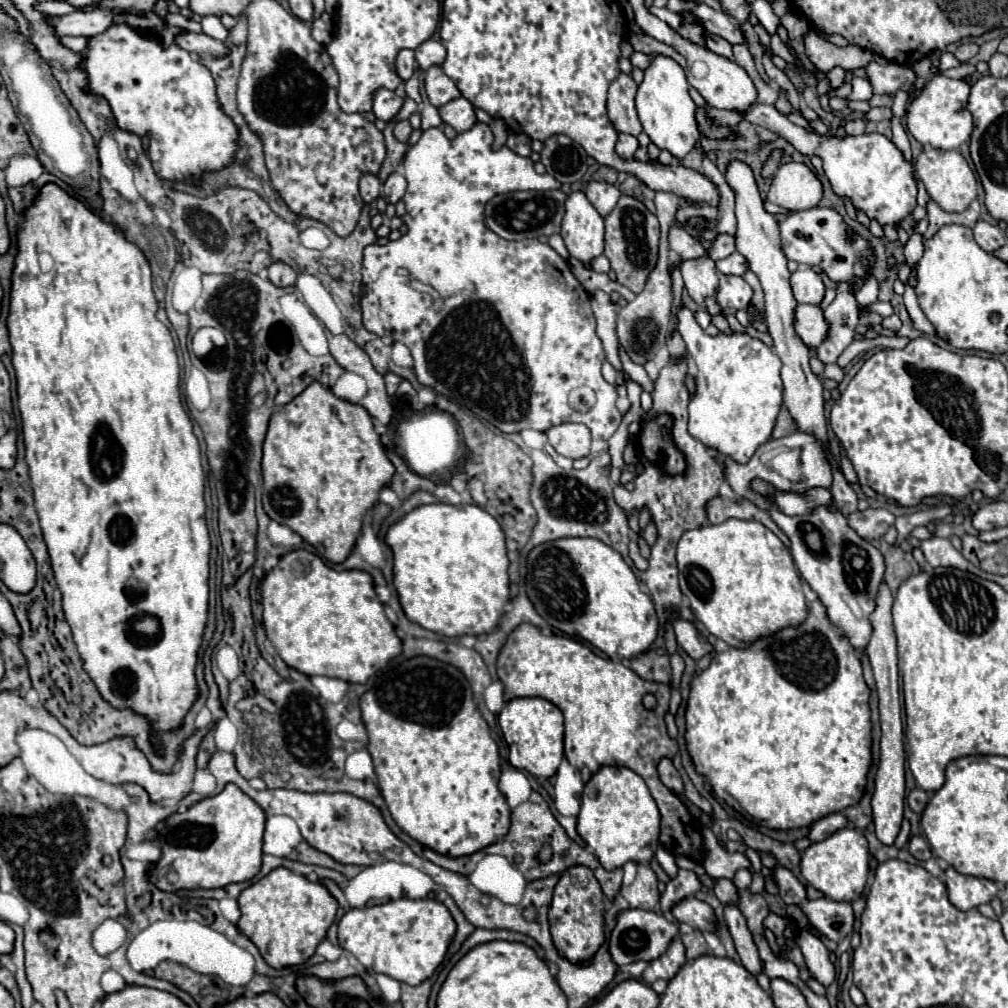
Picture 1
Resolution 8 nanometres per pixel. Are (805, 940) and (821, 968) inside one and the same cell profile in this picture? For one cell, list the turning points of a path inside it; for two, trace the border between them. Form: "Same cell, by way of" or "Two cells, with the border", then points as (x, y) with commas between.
Same cell, by way of (814, 956)

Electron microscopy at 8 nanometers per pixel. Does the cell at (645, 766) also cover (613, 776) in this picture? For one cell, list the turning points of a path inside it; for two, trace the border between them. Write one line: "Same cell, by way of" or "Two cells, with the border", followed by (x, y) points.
Two cells, with the border (584, 782), (589, 782), (589, 779), (601, 767), (628, 767), (645, 780), (657, 804), (660, 819)

